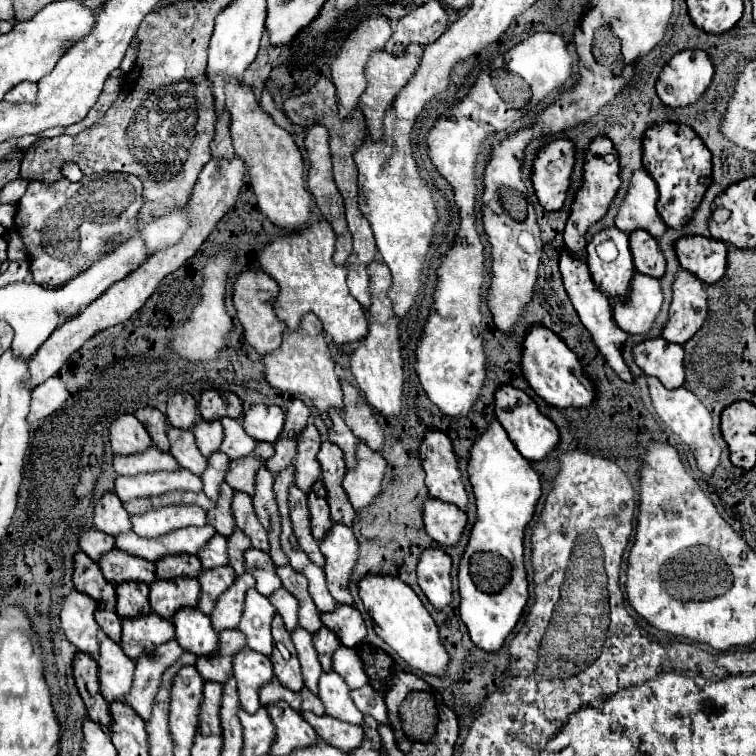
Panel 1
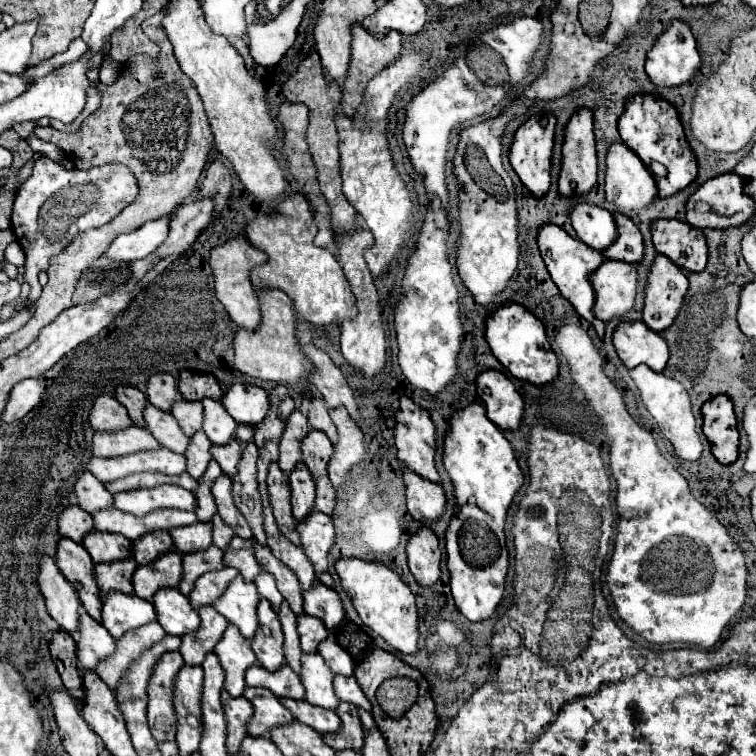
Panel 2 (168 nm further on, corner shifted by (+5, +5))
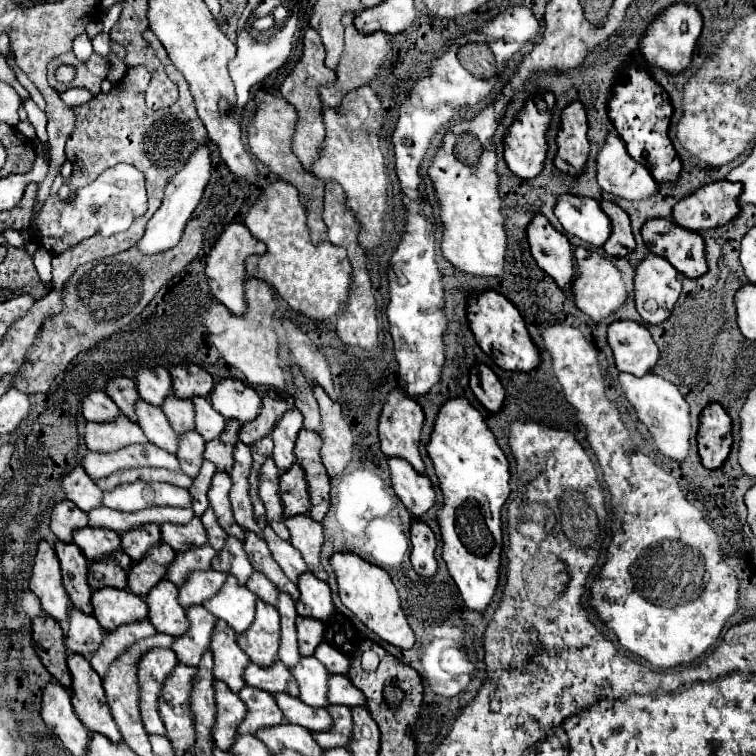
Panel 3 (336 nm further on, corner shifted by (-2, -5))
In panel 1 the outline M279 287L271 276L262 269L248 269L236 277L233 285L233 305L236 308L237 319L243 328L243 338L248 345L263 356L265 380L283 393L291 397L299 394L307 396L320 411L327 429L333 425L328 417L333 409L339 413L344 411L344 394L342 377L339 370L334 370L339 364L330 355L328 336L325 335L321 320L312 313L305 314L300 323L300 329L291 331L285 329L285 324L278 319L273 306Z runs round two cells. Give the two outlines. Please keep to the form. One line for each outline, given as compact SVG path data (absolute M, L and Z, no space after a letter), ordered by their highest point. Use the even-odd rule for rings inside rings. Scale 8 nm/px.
M248 269L236 277L233 285L233 305L236 308L237 319L243 328L243 338L248 345L261 356L268 355L278 350L283 343L285 324L278 319L273 306L278 295L279 287L271 276L265 274L262 269L255 271Z
M312 313L305 314L300 323L300 329L291 331L285 329L283 343L278 350L263 356L265 368L265 380L283 393L291 397L299 394L307 396L312 404L320 411L327 429L333 425L332 419L328 417L329 411L333 409L339 413L344 411L344 394L342 391L342 377L339 370L334 370L339 364L334 362L330 355L328 336L325 335L321 320Z

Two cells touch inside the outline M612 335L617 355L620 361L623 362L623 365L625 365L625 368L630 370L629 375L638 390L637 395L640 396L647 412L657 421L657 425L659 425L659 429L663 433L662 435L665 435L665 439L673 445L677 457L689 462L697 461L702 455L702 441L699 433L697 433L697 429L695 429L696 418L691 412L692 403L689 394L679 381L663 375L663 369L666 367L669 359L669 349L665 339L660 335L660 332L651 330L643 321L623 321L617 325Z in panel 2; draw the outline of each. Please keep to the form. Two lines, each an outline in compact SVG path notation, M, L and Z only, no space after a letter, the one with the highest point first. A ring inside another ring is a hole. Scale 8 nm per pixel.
M623 321L612 335L614 348L625 368L631 370L644 364L655 372L663 372L669 349L660 332L651 330L643 321Z
M644 364L631 369L629 375L638 390L637 395L640 396L643 406L657 421L662 435L665 435L665 439L673 445L677 457L689 462L697 461L702 455L702 441L695 429L696 418L691 412L692 403L685 387L676 379L666 377L663 372L655 372Z

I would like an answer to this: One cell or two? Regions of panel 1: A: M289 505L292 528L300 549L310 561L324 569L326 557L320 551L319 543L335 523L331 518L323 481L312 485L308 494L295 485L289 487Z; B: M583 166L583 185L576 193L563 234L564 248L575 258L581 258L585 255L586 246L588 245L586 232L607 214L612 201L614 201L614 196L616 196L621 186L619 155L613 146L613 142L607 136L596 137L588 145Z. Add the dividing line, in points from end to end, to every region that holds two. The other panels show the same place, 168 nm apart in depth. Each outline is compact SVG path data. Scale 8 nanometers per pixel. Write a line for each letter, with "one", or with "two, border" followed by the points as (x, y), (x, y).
A: two, border (307, 494), (311, 535), (318, 543)
B: one

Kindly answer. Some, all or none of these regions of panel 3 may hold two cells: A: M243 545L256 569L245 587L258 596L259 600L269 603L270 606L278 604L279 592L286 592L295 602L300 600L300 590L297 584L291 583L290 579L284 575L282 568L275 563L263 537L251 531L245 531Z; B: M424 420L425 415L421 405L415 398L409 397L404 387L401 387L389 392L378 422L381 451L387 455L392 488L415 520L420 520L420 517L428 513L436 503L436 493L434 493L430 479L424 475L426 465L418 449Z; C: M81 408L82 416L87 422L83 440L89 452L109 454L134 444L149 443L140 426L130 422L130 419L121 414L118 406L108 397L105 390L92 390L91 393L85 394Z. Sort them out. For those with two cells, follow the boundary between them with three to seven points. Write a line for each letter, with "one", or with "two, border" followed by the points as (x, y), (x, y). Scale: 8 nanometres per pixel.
A: two, border (256, 571), (261, 572), (279, 591)
B: two, border (387, 458), (403, 458), (423, 475)
C: two, border (121, 414), (109, 422), (87, 422)

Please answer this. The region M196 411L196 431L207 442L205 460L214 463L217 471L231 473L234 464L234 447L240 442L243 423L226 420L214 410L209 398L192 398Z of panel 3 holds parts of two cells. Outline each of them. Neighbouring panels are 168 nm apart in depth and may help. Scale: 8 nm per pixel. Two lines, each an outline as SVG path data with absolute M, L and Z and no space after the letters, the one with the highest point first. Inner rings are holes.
M192 398L196 411L196 431L207 442L215 442L225 434L227 420L218 411L214 410L209 398Z
M229 419L225 434L221 436L221 439L217 439L215 442L207 441L205 460L214 463L217 471L229 474L232 472L235 464L234 447L240 442L242 425L243 423L236 419Z

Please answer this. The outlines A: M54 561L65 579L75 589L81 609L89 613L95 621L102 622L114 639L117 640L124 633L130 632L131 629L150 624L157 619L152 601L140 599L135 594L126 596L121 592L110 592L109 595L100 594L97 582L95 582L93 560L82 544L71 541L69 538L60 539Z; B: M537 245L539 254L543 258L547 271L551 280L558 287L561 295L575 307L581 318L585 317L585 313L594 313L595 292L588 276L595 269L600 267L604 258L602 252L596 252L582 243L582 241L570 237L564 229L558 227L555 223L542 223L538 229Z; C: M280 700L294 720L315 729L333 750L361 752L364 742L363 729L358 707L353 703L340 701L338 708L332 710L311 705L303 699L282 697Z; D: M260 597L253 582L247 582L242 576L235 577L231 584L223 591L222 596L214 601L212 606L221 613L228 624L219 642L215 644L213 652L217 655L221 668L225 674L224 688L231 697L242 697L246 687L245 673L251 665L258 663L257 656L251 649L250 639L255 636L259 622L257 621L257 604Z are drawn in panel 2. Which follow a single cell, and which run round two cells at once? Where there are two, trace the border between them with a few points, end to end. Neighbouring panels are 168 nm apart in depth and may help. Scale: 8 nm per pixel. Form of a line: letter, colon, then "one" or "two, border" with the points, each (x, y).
A: two, border (100, 594), (101, 608), (102, 621)
B: one
C: two, border (333, 710), (340, 720), (340, 727), (337, 731), (325, 733), (322, 736)
D: two, border (228, 623), (232, 623), (249, 640)

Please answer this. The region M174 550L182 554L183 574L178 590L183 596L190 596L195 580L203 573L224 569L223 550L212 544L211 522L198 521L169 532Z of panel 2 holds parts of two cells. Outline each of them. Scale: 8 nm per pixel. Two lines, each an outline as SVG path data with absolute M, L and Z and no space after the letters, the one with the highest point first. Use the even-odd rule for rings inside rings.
M198 521L169 532L174 542L174 550L182 553L202 552L212 545L211 522Z
M215 544L203 549L202 552L182 553L182 564L182 582L179 582L178 590L183 596L190 596L195 580L198 580L203 573L226 567L223 563L223 550Z

